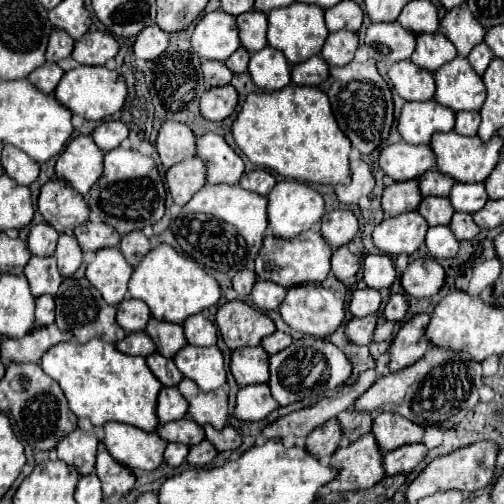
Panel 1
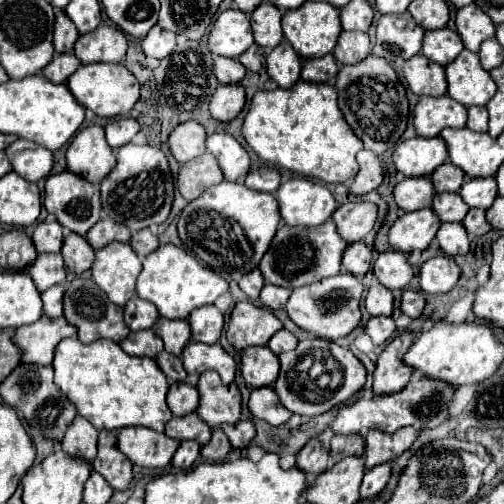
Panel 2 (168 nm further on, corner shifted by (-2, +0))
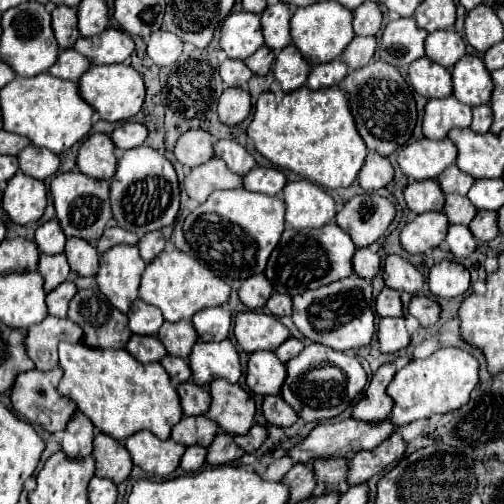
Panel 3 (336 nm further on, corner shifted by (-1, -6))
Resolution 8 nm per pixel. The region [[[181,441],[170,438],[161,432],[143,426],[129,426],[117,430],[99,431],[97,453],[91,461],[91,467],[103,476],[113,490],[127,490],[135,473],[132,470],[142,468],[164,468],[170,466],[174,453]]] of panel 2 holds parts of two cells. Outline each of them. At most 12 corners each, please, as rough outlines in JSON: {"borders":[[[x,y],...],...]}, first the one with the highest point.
{"borders":[[[143,426],[117,431],[134,468],[170,466],[181,441]],[[117,430],[99,431],[91,467],[113,490],[127,490],[135,468],[117,448]]]}

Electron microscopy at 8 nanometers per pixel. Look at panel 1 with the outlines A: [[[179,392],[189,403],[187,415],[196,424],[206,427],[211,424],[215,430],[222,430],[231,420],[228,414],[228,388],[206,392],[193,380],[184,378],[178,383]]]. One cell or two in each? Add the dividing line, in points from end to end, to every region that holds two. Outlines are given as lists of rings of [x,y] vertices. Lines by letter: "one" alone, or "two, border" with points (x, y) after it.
A: one

